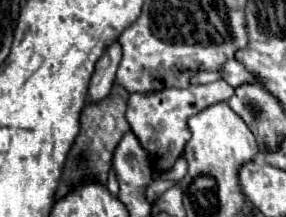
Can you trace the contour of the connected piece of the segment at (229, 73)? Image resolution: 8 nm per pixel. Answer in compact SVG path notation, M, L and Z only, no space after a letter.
M232 60L232 62L226 62L226 66L220 70L222 72L222 76L224 76L224 80L230 84L230 86L242 86L242 84L248 84L248 82L252 82L252 84L260 84L260 78L256 78L250 70L244 70L244 64L242 62L236 62L236 60Z

